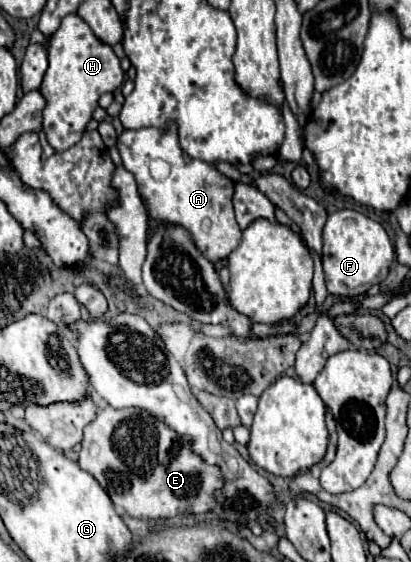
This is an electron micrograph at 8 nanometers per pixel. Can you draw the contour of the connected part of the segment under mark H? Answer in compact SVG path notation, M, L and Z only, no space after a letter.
M63 17L61 27L49 39L49 67L39 87L47 99L47 107L43 111L43 131L49 145L57 153L75 145L91 121L93 111L99 105L99 97L107 91L115 91L123 79L125 73L113 49L103 45L81 17Z

